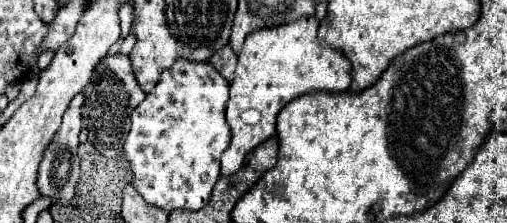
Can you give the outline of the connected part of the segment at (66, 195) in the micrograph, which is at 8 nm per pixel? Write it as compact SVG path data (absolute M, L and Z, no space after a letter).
M76 94L68 106L68 110L64 112L62 118L62 126L60 130L54 134L50 146L46 148L42 160L40 160L40 168L38 168L38 190L42 196L50 196L56 202L70 202L74 196L74 188L76 182L80 178L80 160L78 160L78 134L82 130L82 118L80 118L80 108L82 108L84 96Z

